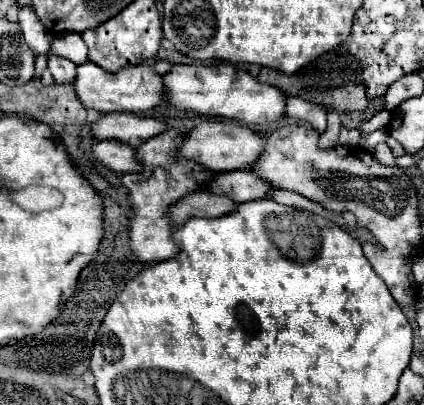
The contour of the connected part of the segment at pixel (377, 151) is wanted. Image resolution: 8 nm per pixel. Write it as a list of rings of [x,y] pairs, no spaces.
[[[380,143],[380,145],[374,147],[374,157],[376,157],[380,163],[388,165],[388,167],[398,167],[398,165],[396,165],[396,157],[394,157],[392,149],[390,149],[386,143]]]

